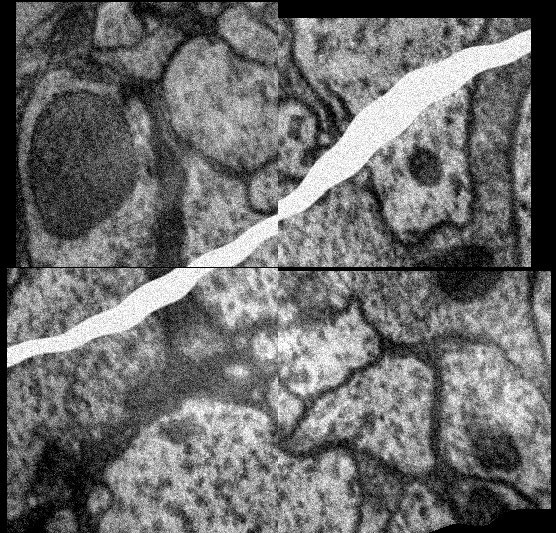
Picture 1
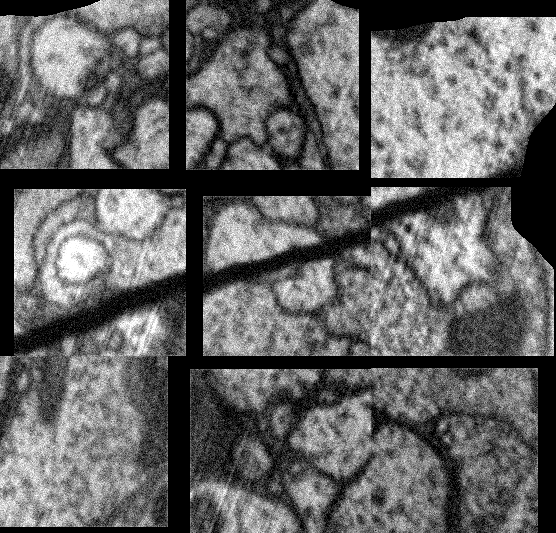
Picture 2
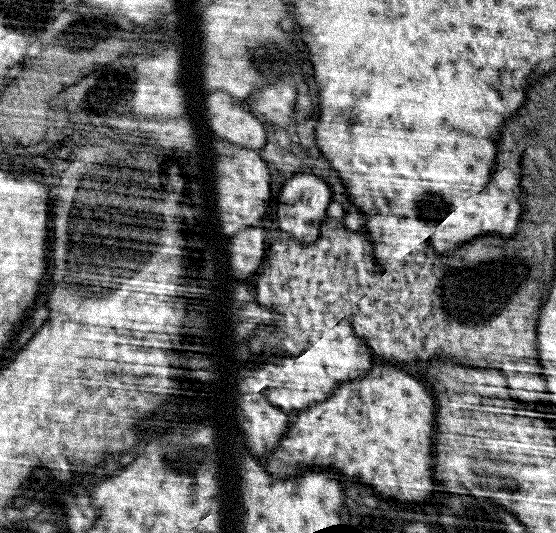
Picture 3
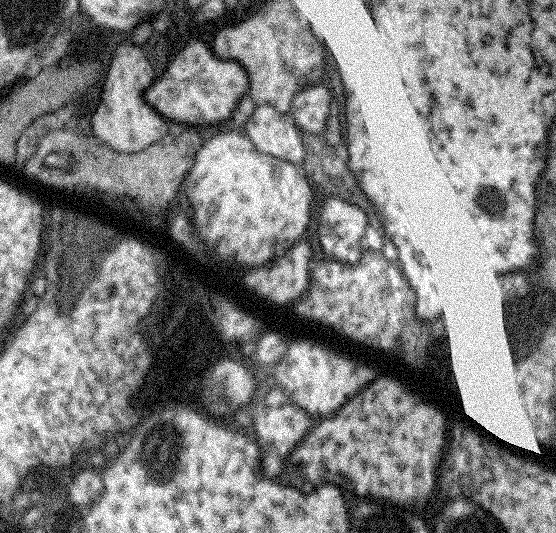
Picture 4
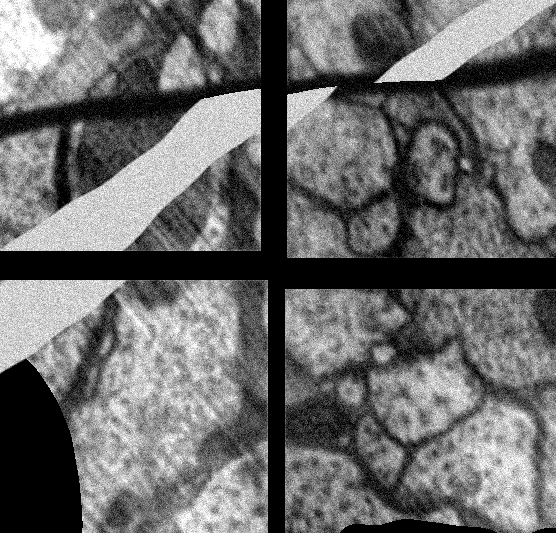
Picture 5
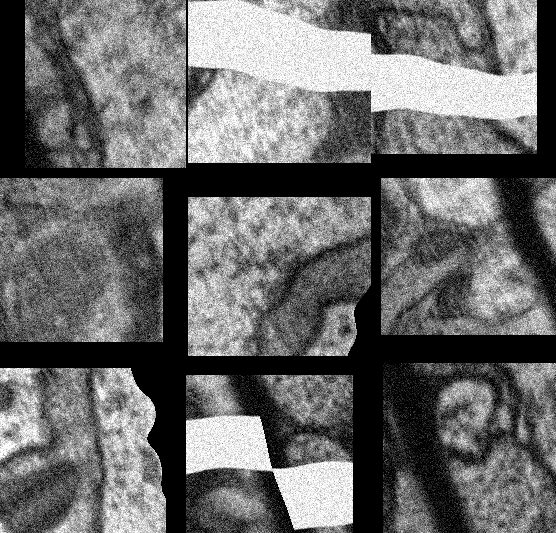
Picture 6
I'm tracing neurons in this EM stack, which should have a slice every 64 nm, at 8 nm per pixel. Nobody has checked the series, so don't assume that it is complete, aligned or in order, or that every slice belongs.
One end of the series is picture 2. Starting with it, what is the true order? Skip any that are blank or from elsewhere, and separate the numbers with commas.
2, 4, 6, 3, 1, 5

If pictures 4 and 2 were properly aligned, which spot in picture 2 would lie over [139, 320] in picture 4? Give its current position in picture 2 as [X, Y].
[130, 383]

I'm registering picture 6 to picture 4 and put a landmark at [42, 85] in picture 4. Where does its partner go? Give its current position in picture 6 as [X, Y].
[400, 283]

